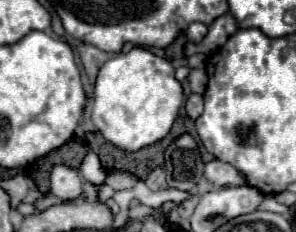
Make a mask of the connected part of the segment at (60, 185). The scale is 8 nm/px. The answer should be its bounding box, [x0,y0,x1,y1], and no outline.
[50,166,84,200]

